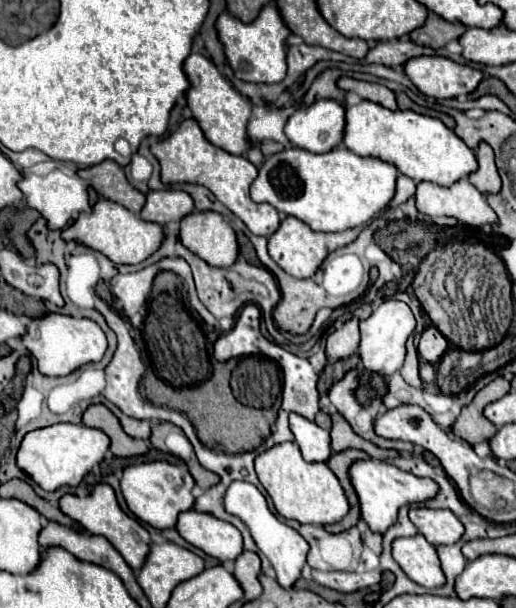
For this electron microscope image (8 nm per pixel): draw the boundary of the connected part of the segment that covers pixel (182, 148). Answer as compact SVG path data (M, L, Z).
M185 119L177 131L173 131L167 139L159 141L159 145L151 147L153 155L161 165L161 181L165 185L175 183L197 183L207 187L231 213L235 213L251 233L255 235L271 235L279 227L279 213L271 205L257 205L249 197L249 185L257 177L255 165L243 155L231 155L219 147L215 147L201 131L195 119Z

